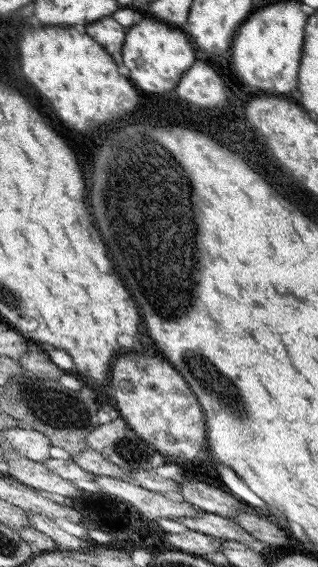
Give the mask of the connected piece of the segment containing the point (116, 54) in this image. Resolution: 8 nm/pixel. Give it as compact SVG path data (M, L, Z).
M110 16L103 17L83 27L83 32L91 35L113 59L115 63L121 63L121 46L125 37L124 27L121 27Z

